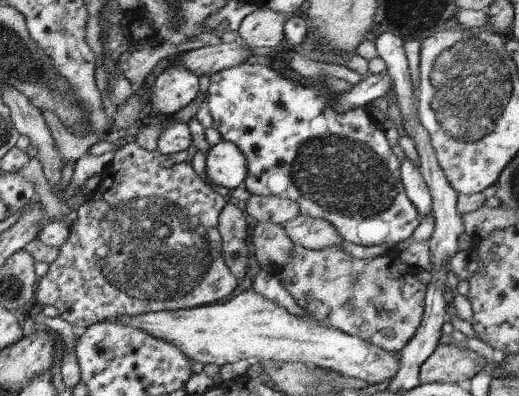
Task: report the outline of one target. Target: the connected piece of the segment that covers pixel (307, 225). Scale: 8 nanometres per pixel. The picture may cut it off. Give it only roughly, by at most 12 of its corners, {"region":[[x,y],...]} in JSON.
{"region":[[299,214],[282,224],[310,250],[339,246],[343,236],[326,219]]}

